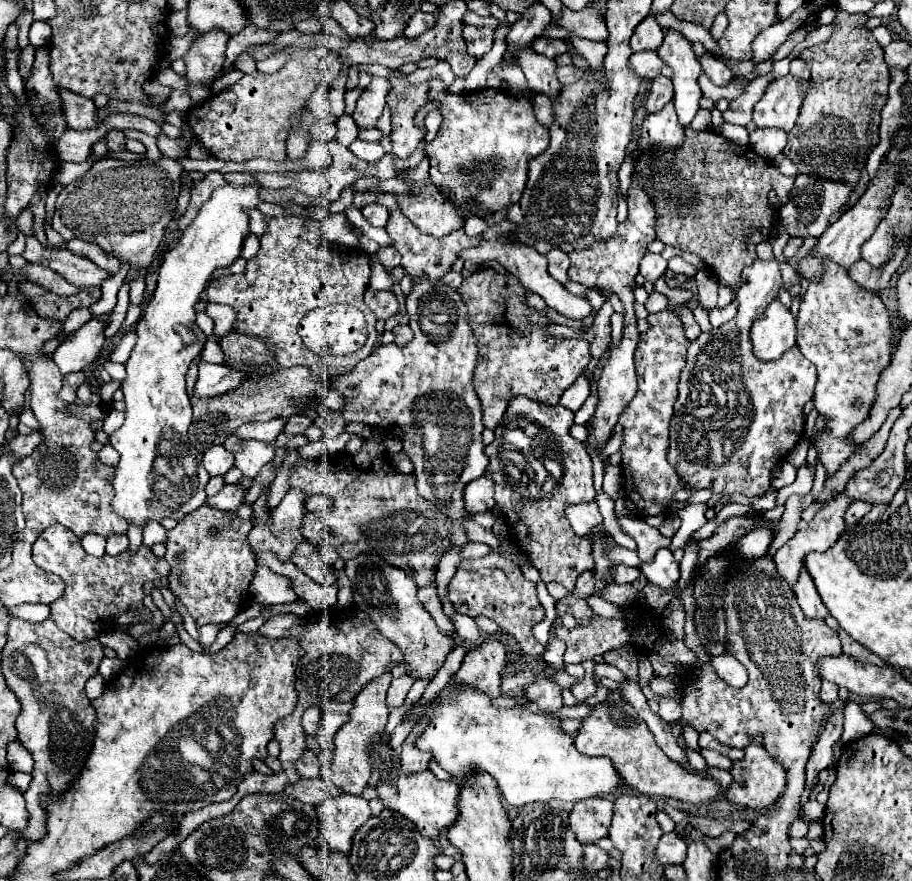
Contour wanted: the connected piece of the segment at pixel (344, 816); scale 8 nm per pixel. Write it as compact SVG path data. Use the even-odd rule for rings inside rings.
M339 795L317 805L321 827L315 849L331 849L349 855L355 829L371 817L369 803L357 795Z

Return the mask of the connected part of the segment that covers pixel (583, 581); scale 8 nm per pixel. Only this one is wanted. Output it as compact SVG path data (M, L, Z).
M591 571L579 575L577 585L571 591L571 595L575 595L575 597L587 597L589 593L593 593L593 575L591 575Z

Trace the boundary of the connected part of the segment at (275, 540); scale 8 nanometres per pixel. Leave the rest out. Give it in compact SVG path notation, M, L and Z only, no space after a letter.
M291 489L281 503L271 511L271 525L255 525L249 533L249 543L257 551L273 551L281 561L289 561L293 551L305 539L301 533L305 509L305 493Z

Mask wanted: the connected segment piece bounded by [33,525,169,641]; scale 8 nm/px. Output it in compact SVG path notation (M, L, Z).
M51 525L43 535L39 535L33 545L33 561L43 567L43 571L63 577L65 593L51 603L53 619L57 617L55 621L59 629L77 641L93 639L103 631L123 629L123 625L133 621L137 609L143 607L143 585L149 579L161 579L169 575L167 561L155 557L145 545L141 545L135 555L123 551L117 557L91 557L83 551L79 537L63 525Z

